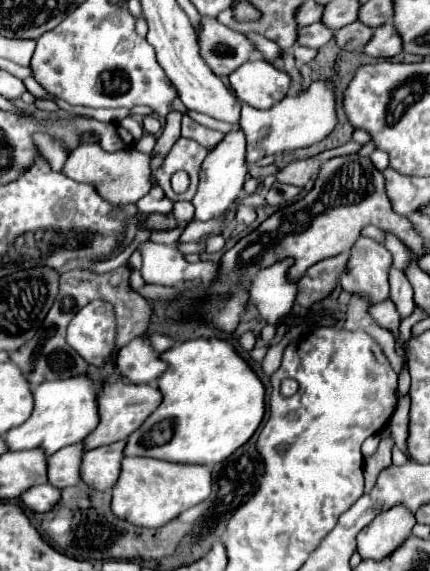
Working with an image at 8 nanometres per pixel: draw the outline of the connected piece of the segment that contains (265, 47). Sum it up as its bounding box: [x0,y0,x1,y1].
[248,35,282,63]

